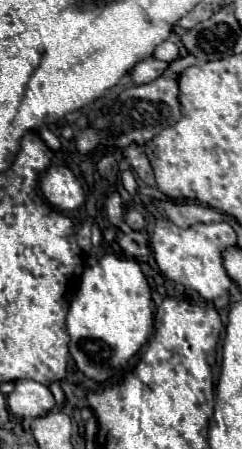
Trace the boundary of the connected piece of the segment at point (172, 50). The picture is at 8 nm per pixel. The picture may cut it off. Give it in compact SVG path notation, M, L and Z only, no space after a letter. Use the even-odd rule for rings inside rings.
M163 41L163 43L155 49L153 57L157 57L159 61L173 63L173 61L179 57L179 49L177 49L177 45L175 45L175 43L171 43L171 41Z

